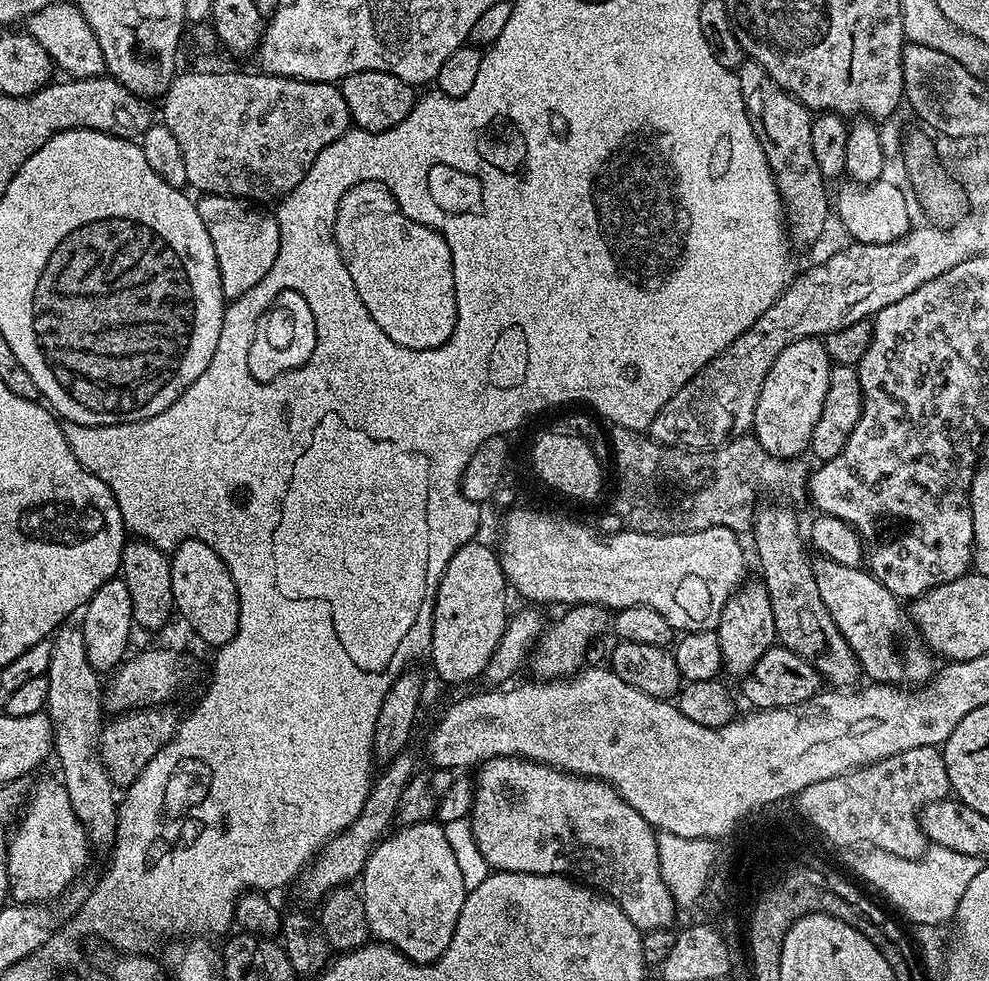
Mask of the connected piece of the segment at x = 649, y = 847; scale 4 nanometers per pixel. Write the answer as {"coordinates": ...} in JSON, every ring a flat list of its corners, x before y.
{"coordinates":[[495,756,493,760,483,761,475,769,475,772,470,823,474,830,474,838,478,842,478,848,482,850,482,856,486,858,489,869,498,872,525,872,526,874,538,874,539,876,565,875,599,890,608,899,613,900,624,911,626,918,630,918,630,922,634,922,634,926,640,929,641,933,673,927,672,919,676,916,678,905,660,869,660,855,656,845,657,833,652,825,648,824,646,818,638,810,634,810,634,806,630,806,621,798,620,793,612,785,591,776,577,776,562,772,559,768,552,768,548,764,537,764,535,760,525,760,519,756]]}

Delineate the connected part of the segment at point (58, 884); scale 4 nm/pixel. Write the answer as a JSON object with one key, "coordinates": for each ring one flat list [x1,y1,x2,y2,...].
{"coordinates":[[44,780,37,784,37,792,27,797,26,807,18,820,18,827,8,841,8,886,10,896,18,904,43,905,44,900,63,897,72,887,80,867,88,860,90,845,88,836,82,830,82,822,74,814,74,806,70,806,70,794,63,783]]}

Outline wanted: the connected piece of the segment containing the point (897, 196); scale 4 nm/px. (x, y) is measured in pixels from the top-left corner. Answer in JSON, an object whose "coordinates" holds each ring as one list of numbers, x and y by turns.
{"coordinates":[[881,178,872,184,857,186,852,182,844,182,840,189,834,192,834,216,840,219,840,224,852,235,855,243,886,244,907,236,913,227,912,212,908,209,908,200,904,192,896,184,891,184,888,178]]}

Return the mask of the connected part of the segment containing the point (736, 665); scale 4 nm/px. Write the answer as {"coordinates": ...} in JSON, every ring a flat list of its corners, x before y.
{"coordinates":[[759,579,750,580,741,583,731,598,724,603,718,625,720,649,724,659,723,671,736,678,743,678,756,665,758,658,762,658,762,654,766,654,766,650,773,647,778,640,770,594]]}

